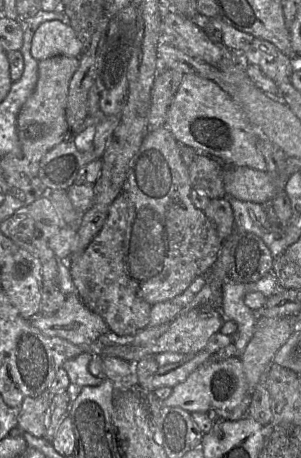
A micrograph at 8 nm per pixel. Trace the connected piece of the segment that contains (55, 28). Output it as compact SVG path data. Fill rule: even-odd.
M49 20L40 24L34 32L31 55L38 62L55 56L79 58L81 43L69 24Z

